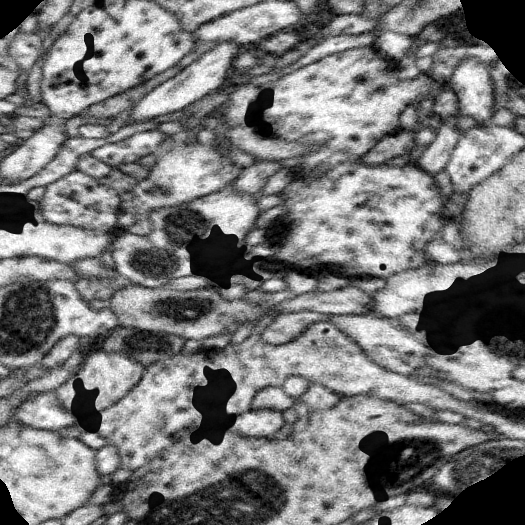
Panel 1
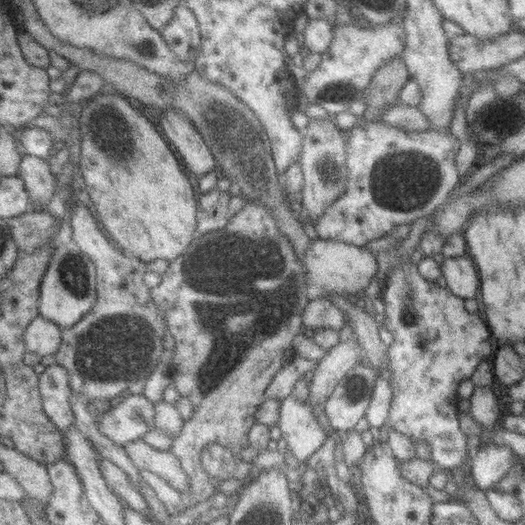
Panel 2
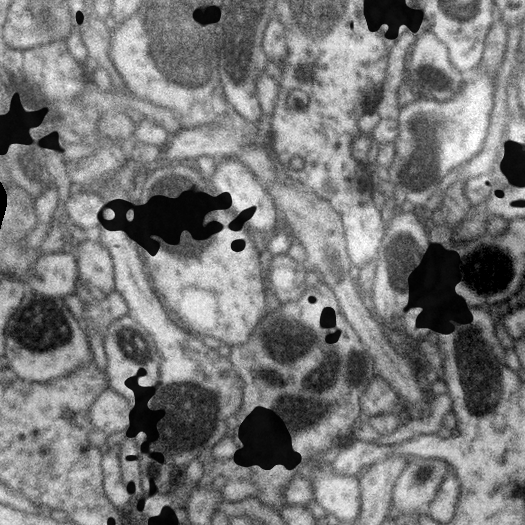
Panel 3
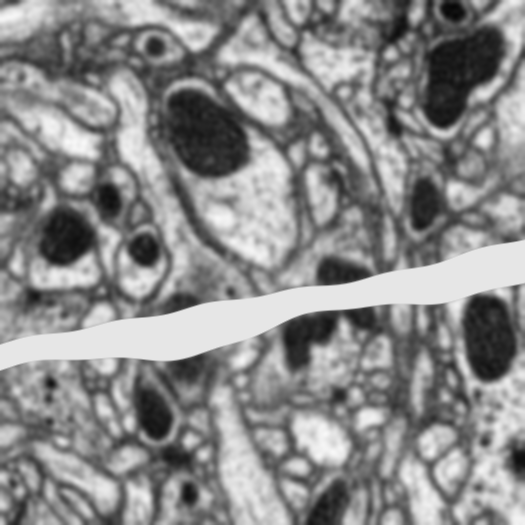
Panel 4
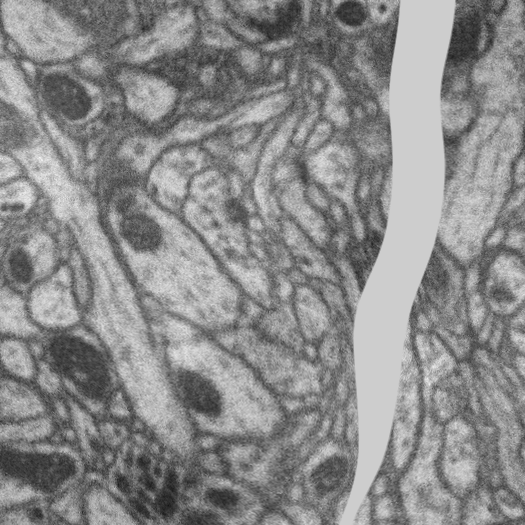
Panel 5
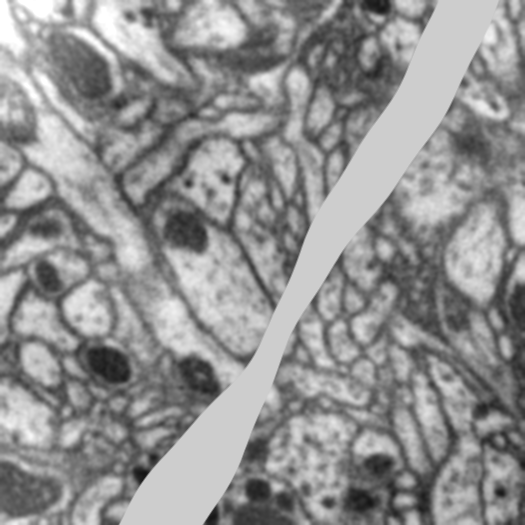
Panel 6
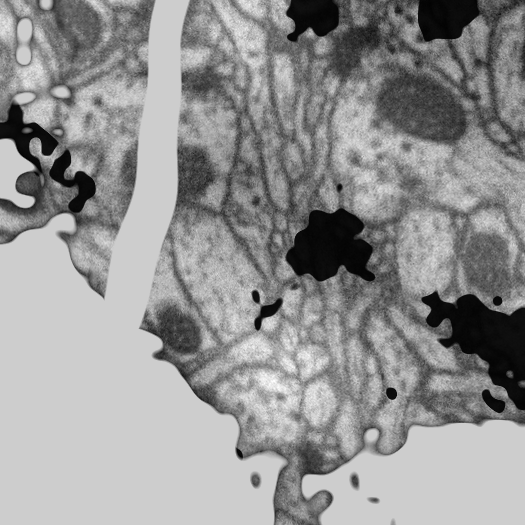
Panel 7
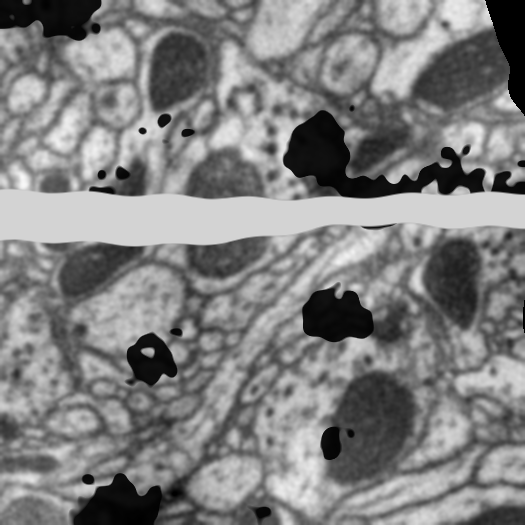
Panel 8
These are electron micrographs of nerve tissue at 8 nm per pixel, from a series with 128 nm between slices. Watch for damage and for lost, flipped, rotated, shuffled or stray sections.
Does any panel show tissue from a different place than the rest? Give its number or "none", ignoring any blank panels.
1

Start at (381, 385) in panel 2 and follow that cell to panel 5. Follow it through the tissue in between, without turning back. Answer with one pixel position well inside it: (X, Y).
(462, 457)

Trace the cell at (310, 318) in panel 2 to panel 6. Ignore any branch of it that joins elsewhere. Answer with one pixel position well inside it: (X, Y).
(345, 350)

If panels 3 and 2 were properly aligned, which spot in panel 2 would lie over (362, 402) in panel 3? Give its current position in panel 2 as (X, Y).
(303, 317)

